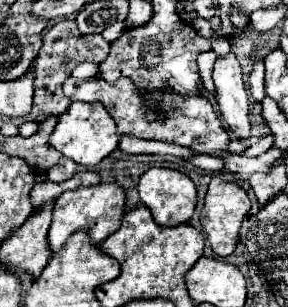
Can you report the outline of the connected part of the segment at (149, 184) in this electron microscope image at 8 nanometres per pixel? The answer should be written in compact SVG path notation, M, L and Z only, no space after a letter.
M148 169L138 181L138 193L162 227L186 223L196 207L192 179L174 169Z

